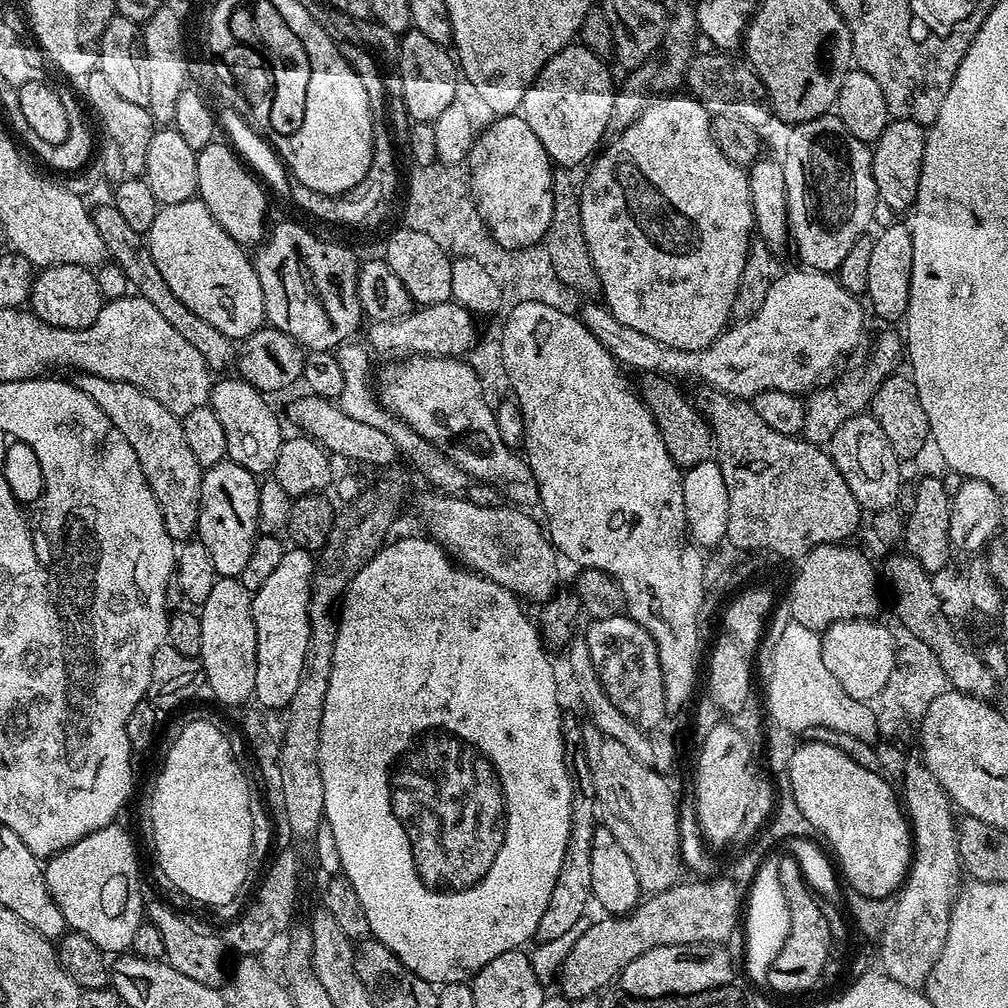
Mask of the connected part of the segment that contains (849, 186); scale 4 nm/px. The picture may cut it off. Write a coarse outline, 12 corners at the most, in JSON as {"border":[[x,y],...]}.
{"border":[[835,114],[791,129],[788,235],[835,273],[878,209],[872,148]]}

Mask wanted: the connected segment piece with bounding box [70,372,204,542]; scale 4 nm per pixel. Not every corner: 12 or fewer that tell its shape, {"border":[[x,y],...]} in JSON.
{"border":[[98,374],[70,383],[134,446],[173,542],[198,532],[204,472],[181,417]]}

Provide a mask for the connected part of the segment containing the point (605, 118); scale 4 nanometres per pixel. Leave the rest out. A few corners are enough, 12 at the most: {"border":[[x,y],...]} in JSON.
{"border":[[573,42],[518,109],[553,165],[601,147],[616,97],[607,63]]}

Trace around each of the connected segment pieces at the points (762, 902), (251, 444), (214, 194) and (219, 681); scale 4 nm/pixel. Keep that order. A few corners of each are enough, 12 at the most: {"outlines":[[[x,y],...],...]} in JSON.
{"outlines":[[[767,853],[746,890],[742,930],[751,983],[768,972],[790,928],[780,856]],[[228,374],[207,407],[227,459],[257,478],[278,462],[286,432],[269,397]],[[231,143],[196,154],[198,199],[241,246],[265,239],[268,196]],[[216,579],[199,605],[206,688],[244,706],[256,681],[253,593]]]}

